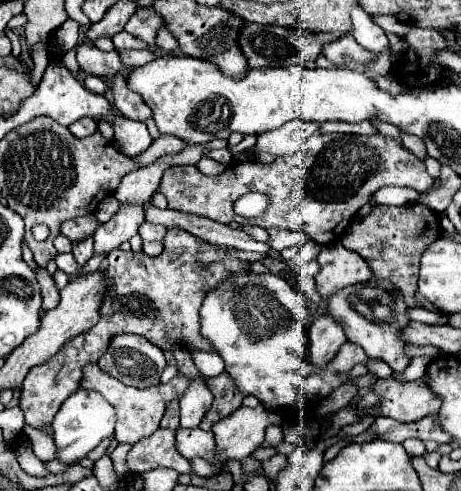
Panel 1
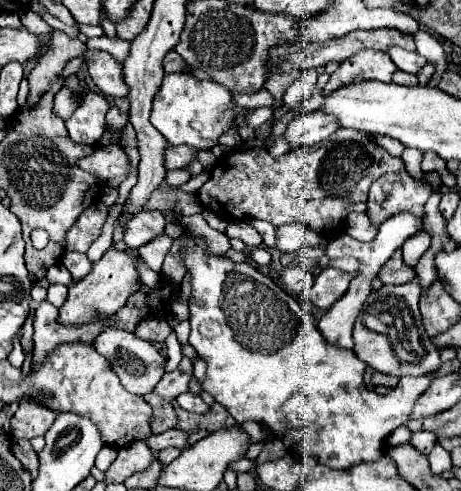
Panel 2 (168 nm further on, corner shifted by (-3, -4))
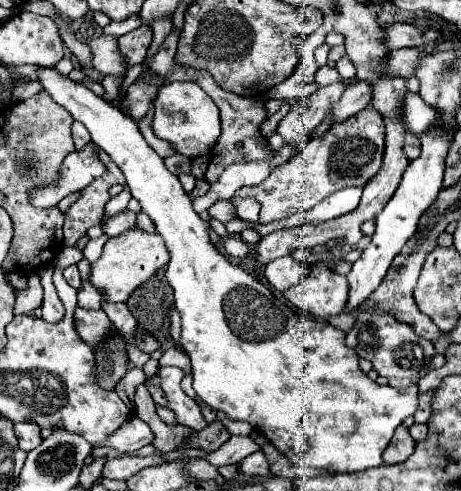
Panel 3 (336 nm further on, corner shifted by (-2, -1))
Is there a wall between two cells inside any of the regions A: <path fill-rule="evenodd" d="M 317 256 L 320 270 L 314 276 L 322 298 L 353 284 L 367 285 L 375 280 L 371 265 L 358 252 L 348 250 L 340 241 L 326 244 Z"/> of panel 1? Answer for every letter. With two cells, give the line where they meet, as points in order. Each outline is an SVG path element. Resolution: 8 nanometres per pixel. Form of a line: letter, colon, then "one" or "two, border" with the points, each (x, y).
A: one

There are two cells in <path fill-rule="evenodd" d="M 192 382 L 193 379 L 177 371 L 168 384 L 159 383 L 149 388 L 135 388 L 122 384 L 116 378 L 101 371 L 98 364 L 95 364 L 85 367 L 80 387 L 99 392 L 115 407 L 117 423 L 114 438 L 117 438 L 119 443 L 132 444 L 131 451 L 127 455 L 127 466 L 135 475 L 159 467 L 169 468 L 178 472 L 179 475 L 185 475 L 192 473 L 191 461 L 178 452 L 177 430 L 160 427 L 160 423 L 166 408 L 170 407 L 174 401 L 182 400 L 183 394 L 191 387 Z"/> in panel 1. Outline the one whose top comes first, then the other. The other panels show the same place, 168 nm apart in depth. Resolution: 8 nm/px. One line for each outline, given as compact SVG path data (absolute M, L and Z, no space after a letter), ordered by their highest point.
M95 364L85 367L80 387L99 392L99 394L102 394L115 407L117 423L114 438L117 438L119 443L133 445L141 439L149 438L149 436L152 436L159 429L166 408L170 407L174 401L182 400L183 394L191 387L192 382L193 379L185 376L183 372L177 371L175 377L168 384L159 383L159 385L150 386L149 388L135 388L122 384L116 378L101 371L98 364Z
M159 427L149 438L132 445L127 455L127 466L140 475L147 470L165 467L179 475L192 473L191 461L178 452L177 430Z

